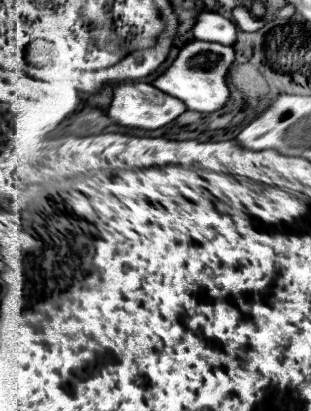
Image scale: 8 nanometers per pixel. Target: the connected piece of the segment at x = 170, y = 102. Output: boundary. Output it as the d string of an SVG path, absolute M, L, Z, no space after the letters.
M120 82L112 86L112 104L108 108L108 116L118 124L126 128L142 128L142 130L156 130L172 122L184 112L184 102L178 98L168 96L166 92L160 92L152 84L146 82Z

